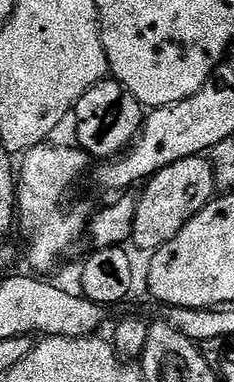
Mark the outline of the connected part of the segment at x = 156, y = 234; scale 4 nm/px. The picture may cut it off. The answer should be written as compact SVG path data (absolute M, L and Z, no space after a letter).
M204 155L178 159L178 163L162 167L162 171L148 178L140 191L130 241L145 255L151 255L166 243L170 243L170 239L174 239L174 235L178 235L178 231L182 231L182 227L186 227L186 223L190 223L190 219L194 219L198 211L207 207L208 202L218 193L212 165Z

